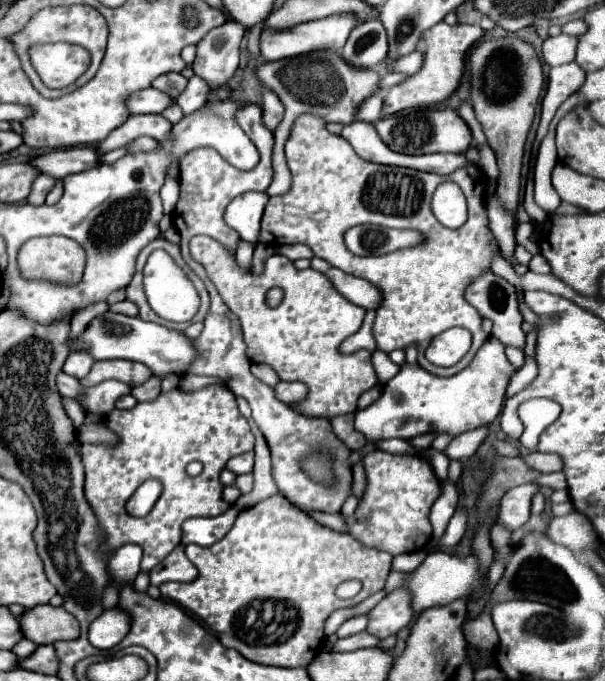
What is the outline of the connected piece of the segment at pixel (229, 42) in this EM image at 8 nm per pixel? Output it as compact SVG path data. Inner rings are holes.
M226 21L212 29L200 43L192 69L198 77L208 81L210 89L222 87L238 67L238 49L246 29L238 21Z

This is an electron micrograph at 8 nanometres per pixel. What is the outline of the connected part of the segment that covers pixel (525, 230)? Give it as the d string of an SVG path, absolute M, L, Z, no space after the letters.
M520 223L518 229L516 229L516 241L518 241L520 245L524 245L530 253L538 253L536 245L530 241L532 231L534 231L534 225L532 225L532 223Z

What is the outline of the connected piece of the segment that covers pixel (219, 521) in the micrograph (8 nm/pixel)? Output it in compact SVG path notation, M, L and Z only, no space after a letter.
M232 505L226 513L218 515L218 517L198 517L198 519L188 519L182 525L182 543L190 545L202 545L208 547L212 543L216 543L218 539L222 539L230 527L234 525L238 515L238 509Z

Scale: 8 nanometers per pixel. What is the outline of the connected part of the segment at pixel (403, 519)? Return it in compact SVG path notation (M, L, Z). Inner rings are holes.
M368 451L364 457L368 485L356 513L346 517L350 535L366 547L382 549L392 555L424 549L430 541L430 507L440 495L440 479L422 455L390 455Z

